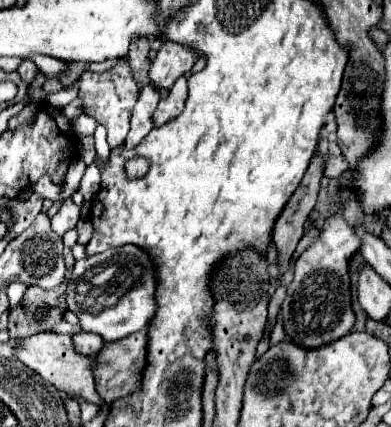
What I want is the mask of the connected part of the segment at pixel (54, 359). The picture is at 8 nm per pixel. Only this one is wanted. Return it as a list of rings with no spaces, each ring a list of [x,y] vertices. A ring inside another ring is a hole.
[[[44,331],[32,337],[26,337],[22,347],[16,349],[16,359],[20,359],[26,367],[42,375],[48,383],[52,383],[58,391],[64,391],[72,397],[82,397],[88,403],[94,405],[106,405],[106,401],[96,393],[96,379],[94,379],[94,369],[96,369],[96,357],[84,357],[82,353],[76,353],[74,341],[70,335],[60,335],[52,331]]]

